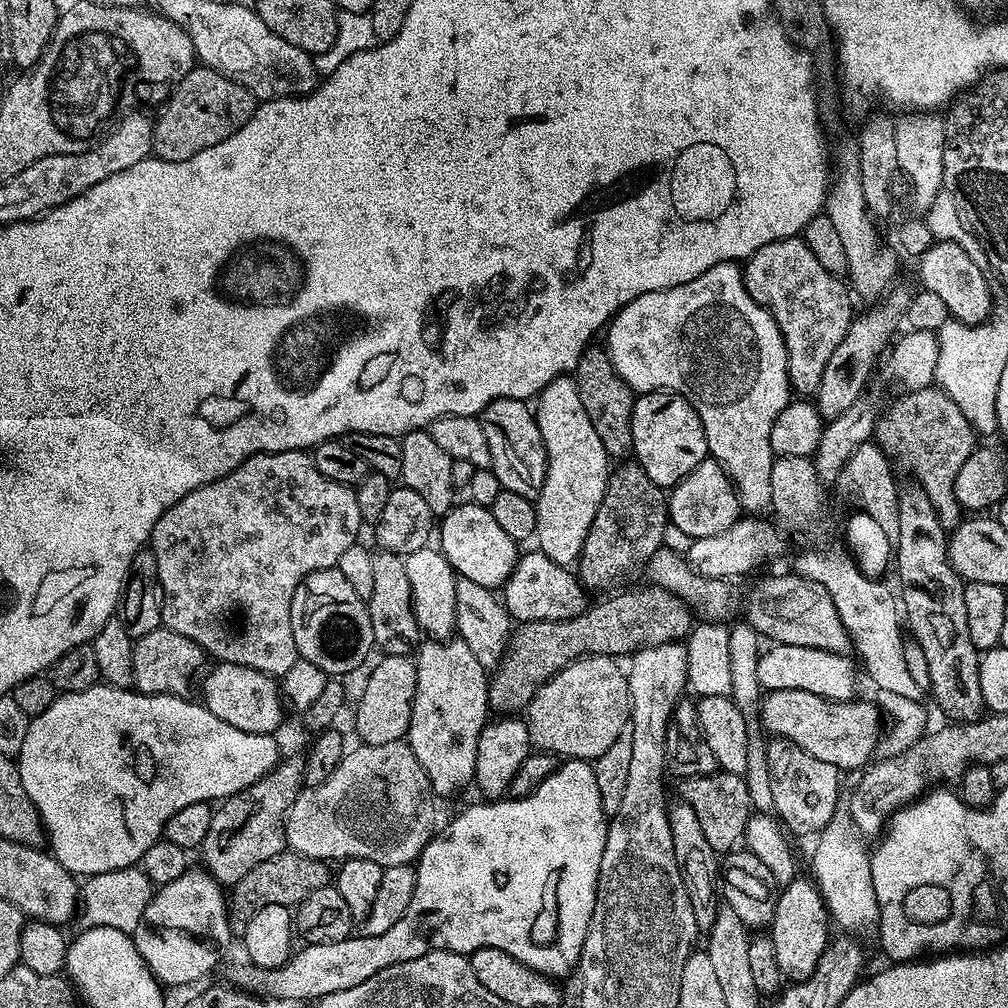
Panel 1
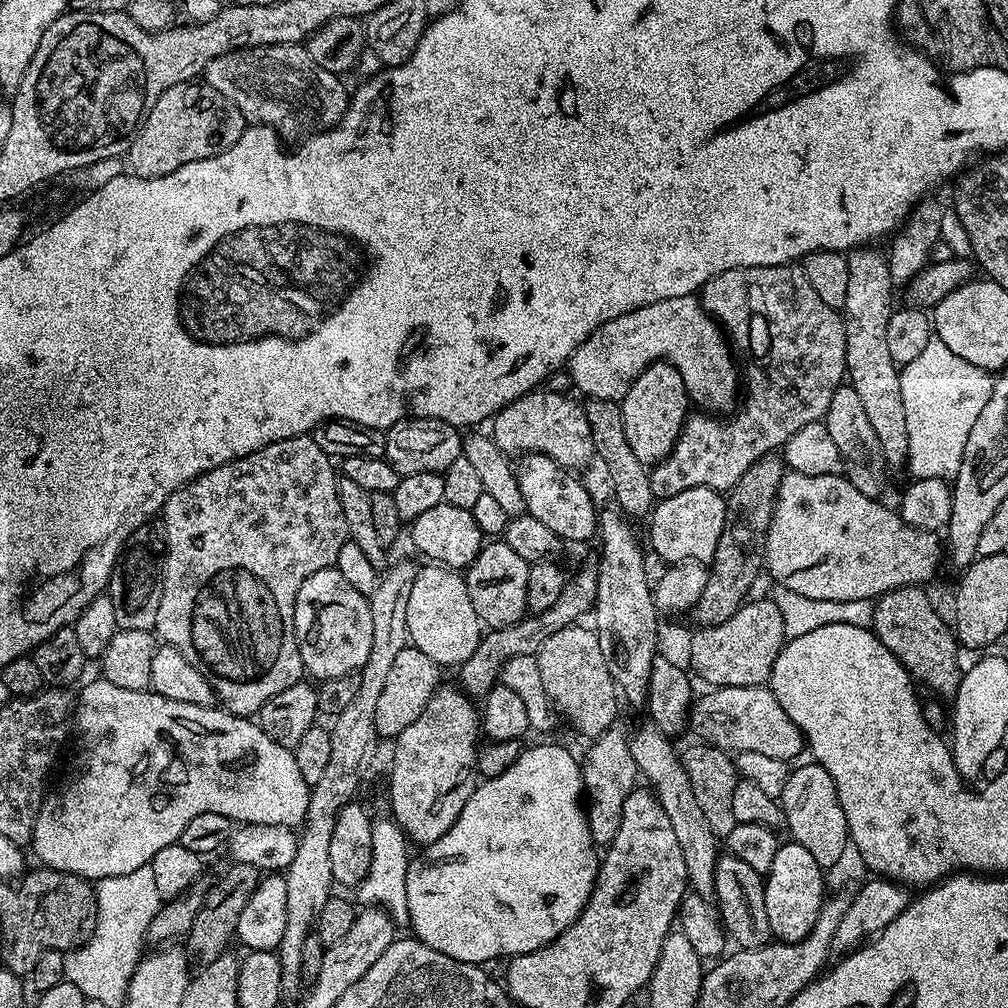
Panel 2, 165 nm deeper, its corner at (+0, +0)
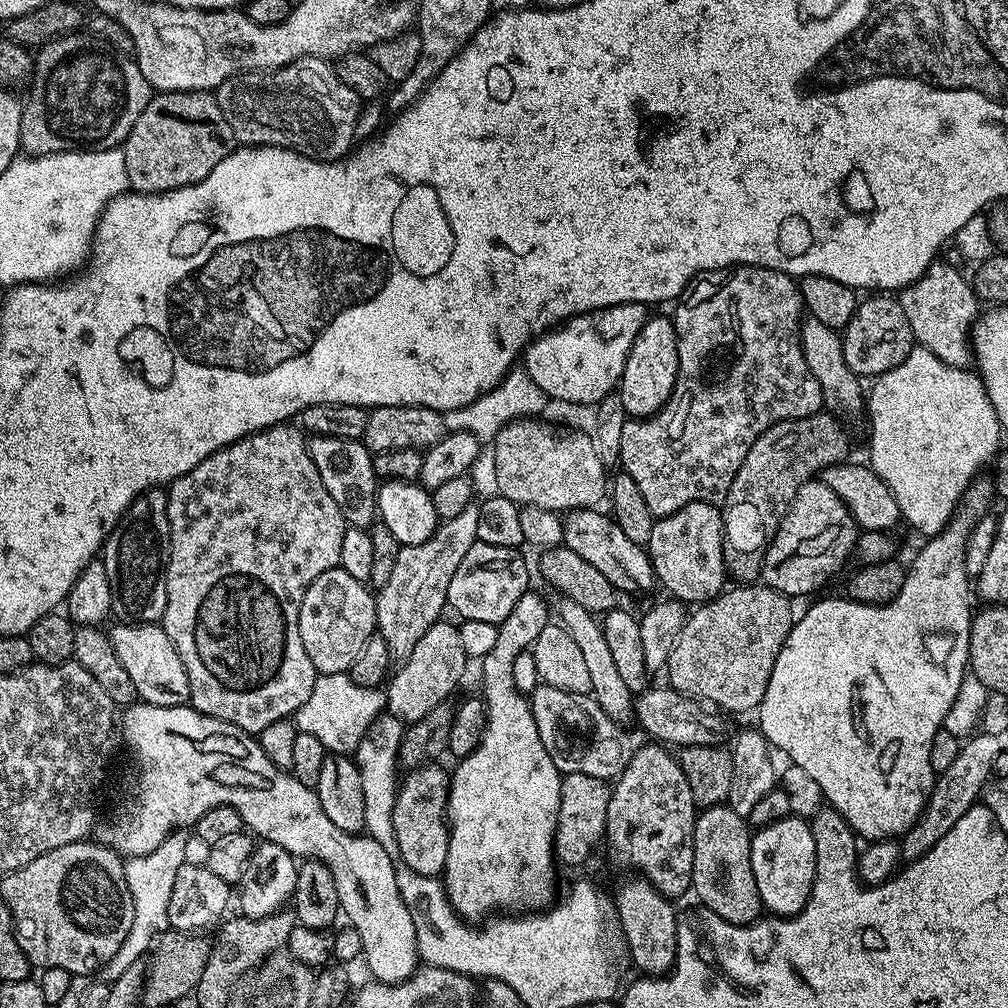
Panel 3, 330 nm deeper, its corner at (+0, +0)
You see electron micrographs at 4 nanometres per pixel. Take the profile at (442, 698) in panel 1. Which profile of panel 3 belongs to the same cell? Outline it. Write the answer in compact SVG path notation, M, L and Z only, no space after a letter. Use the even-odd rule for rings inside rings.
M425 766L411 769L408 777L399 781L396 789L396 801L392 811L394 822L394 838L396 839L396 852L402 861L403 867L414 870L423 876L439 877L446 866L446 854L448 853L448 785L450 776L447 771L436 768L440 766Z

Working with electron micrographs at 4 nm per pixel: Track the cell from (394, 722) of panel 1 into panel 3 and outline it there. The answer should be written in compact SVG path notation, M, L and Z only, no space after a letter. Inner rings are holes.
M444 623L430 626L430 630L418 638L410 658L402 661L387 681L387 711L399 720L411 722L423 718L429 710L434 710L434 706L445 703L448 695L459 686L464 667L470 664L469 656L463 650L459 627Z

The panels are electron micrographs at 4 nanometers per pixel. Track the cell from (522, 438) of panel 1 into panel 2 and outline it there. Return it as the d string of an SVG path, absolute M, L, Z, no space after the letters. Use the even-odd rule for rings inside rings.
M533 452L521 455L519 460L515 465L516 488L524 499L525 513L538 518L538 522L544 523L549 530L554 530L561 541L588 540L591 536L593 539L598 532L598 504L592 501L583 482L575 480L569 469L555 464L549 456Z

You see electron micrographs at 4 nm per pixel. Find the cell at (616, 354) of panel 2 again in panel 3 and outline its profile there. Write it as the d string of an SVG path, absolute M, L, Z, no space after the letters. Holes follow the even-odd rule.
M619 304L600 308L597 312L584 312L537 336L522 353L522 367L534 382L538 382L538 386L542 386L549 401L565 400L568 404L597 406L619 389L626 358L648 319L650 312L643 304Z

